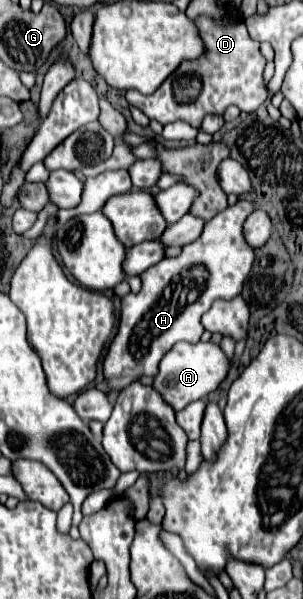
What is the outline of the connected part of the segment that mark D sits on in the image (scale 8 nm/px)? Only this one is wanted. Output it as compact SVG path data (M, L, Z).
M197 16L193 24L205 44L205 52L195 60L183 60L177 70L169 74L169 78L149 96L137 90L127 90L127 102L161 124L185 120L193 128L201 126L205 114L223 114L231 104L239 106L243 112L257 110L269 96L263 80L267 60L259 52L259 42L249 36L245 22L239 20L233 24L225 18L217 24L209 16Z

